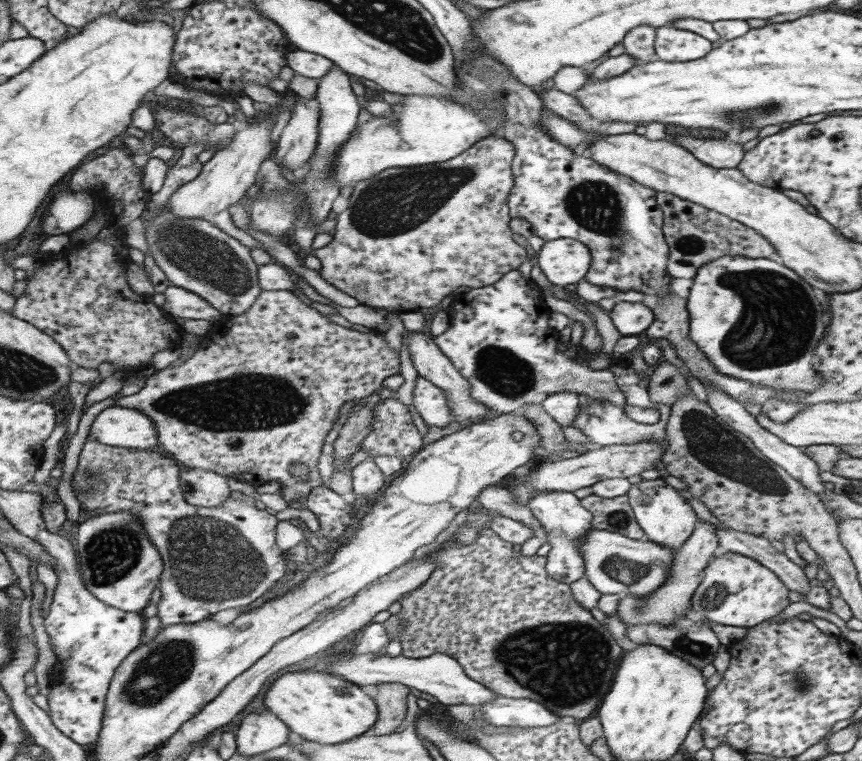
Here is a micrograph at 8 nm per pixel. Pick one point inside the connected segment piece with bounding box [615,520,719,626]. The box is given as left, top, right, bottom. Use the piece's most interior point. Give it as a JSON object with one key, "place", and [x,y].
{"place":[672,599]}

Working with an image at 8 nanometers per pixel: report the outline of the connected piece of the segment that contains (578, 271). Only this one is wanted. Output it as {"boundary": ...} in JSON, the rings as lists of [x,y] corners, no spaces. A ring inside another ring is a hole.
{"boundary":[[[572,239],[545,242],[536,254],[537,266],[545,278],[564,289],[570,289],[584,278],[591,260],[589,250],[581,242]]]}

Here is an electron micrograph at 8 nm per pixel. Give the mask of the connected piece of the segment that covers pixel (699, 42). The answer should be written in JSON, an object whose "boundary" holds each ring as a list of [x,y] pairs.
{"boundary":[[[665,25],[655,29],[654,54],[668,63],[699,59],[711,50],[711,42],[701,36]]]}

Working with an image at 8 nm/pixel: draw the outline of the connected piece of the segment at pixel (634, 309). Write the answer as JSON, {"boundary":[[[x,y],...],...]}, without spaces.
{"boundary":[[[616,301],[608,315],[623,339],[643,332],[654,319],[652,310],[647,306],[626,301]]]}

